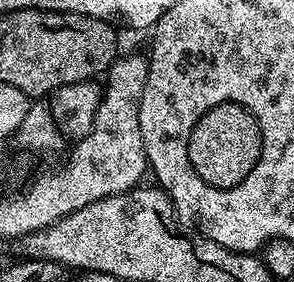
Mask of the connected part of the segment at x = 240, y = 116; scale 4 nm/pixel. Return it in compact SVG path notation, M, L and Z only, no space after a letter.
M232 105L218 107L206 115L200 125L194 125L194 135L186 139L185 154L186 163L196 179L222 192L230 192L245 183L248 175L244 173L252 167L258 155L258 129L242 109Z

